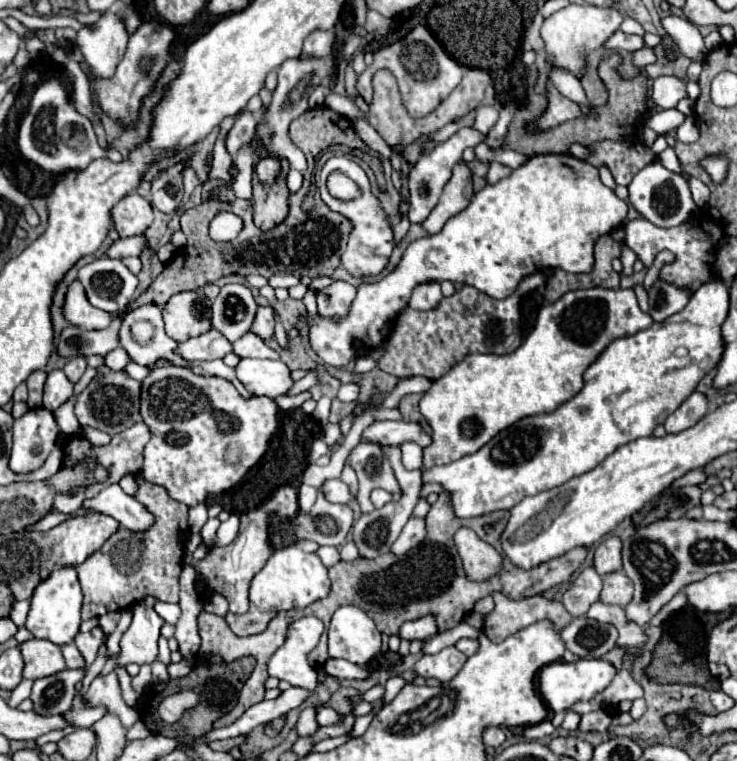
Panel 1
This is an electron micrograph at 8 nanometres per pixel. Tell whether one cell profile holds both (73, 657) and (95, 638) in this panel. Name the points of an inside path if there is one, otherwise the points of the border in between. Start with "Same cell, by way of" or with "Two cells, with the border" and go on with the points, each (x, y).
Two cells, with the border (74, 643), (75, 646), (79, 649), (79, 652), (81, 652), (81, 654), (83, 655), (83, 658), (86, 662), (86, 666)

